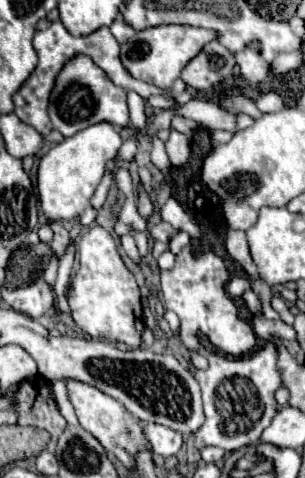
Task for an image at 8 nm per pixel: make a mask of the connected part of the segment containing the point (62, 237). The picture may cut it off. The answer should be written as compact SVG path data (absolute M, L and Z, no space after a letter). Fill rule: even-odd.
M52 222L50 228L54 232L54 240L50 242L50 246L52 246L54 254L60 258L62 252L64 252L64 248L66 248L66 244L68 244L68 230L64 228L62 222Z

